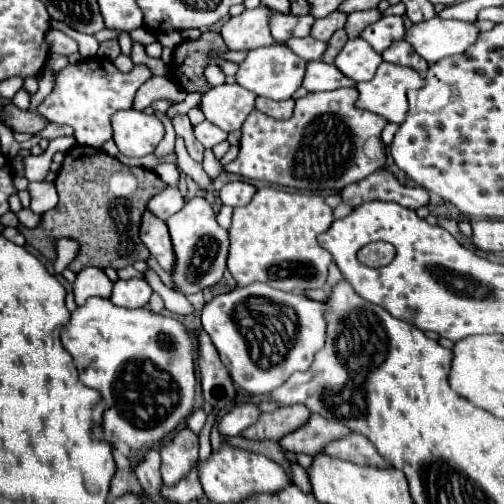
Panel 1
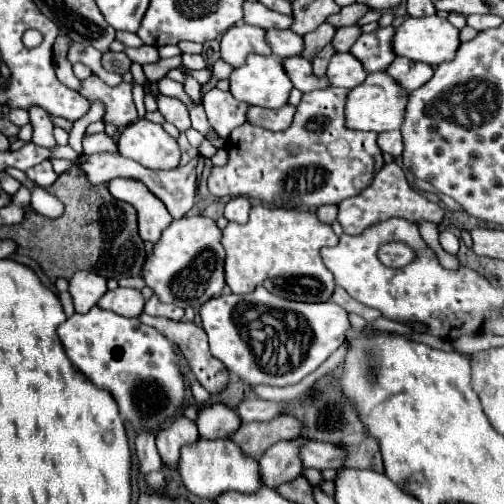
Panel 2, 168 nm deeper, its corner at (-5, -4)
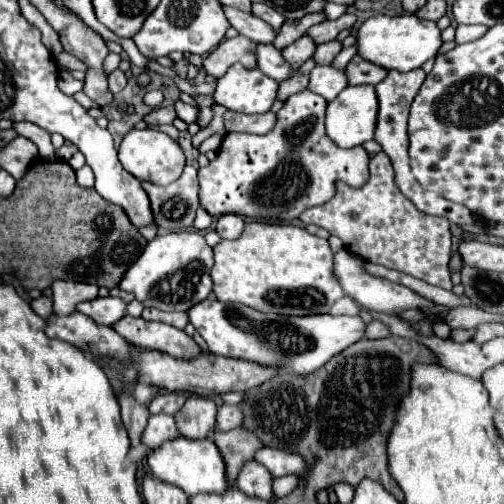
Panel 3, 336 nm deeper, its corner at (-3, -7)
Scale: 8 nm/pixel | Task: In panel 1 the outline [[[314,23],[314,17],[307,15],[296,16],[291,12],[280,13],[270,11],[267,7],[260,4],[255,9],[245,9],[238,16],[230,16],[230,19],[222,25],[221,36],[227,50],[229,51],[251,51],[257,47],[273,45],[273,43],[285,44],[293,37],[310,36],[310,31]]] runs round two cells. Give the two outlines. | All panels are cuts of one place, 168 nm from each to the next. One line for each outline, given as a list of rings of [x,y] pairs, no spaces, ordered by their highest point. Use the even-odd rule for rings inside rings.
[[[260,4],[260,6],[255,7],[255,9],[245,9],[245,11],[238,16],[230,16],[230,19],[222,25],[220,33],[227,50],[251,51],[251,49],[257,49],[257,47],[273,45],[275,41],[270,34],[269,15],[270,10]]]
[[[270,11],[269,15],[270,34],[278,44],[285,44],[285,41],[293,37],[310,36],[313,23],[314,17],[309,14],[296,16],[291,12]]]

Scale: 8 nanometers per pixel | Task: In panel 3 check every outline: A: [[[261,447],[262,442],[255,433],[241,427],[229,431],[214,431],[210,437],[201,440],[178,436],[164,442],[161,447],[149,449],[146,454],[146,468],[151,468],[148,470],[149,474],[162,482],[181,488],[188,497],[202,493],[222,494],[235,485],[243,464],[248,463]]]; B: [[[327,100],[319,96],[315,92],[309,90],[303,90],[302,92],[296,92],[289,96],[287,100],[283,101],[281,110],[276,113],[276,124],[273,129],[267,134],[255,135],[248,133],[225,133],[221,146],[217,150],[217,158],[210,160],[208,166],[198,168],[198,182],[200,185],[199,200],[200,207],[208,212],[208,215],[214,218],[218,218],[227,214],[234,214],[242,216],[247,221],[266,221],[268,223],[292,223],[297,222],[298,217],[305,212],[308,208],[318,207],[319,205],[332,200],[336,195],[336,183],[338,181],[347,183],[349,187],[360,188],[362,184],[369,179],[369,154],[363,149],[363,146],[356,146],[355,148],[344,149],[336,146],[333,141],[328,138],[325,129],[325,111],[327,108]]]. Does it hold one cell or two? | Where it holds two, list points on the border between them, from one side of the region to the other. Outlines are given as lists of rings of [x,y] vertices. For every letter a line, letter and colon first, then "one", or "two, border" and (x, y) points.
A: two, border (211, 436), (223, 460), (224, 476), (228, 487)
B: one

